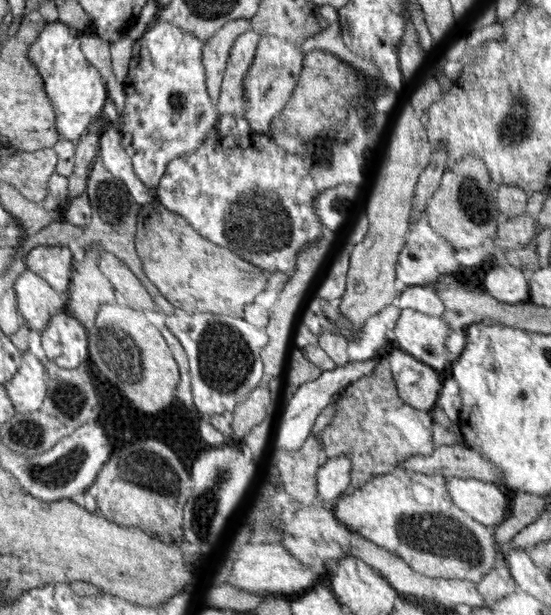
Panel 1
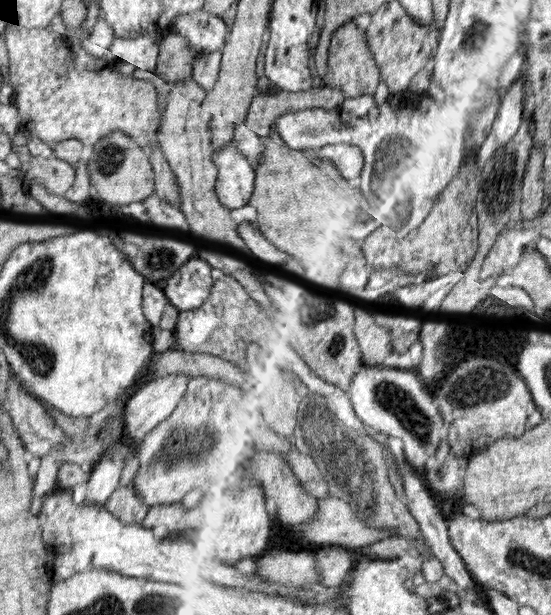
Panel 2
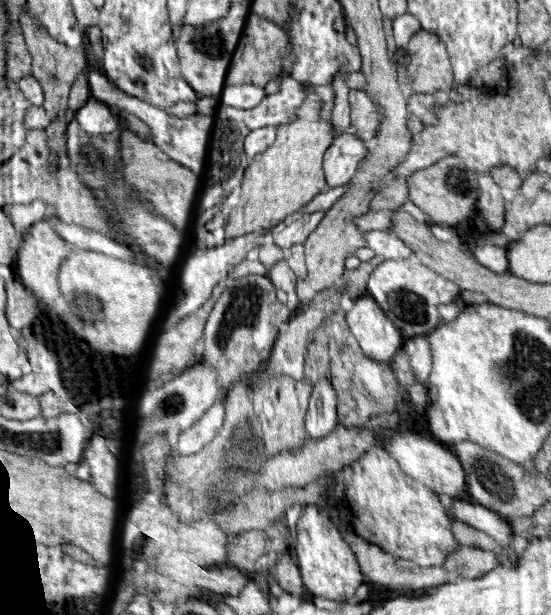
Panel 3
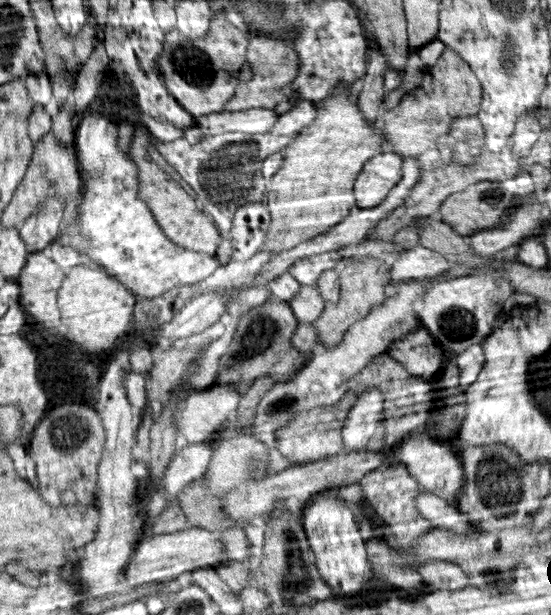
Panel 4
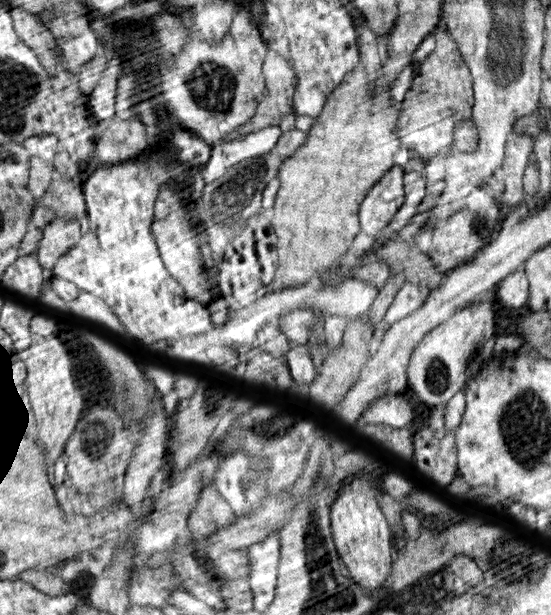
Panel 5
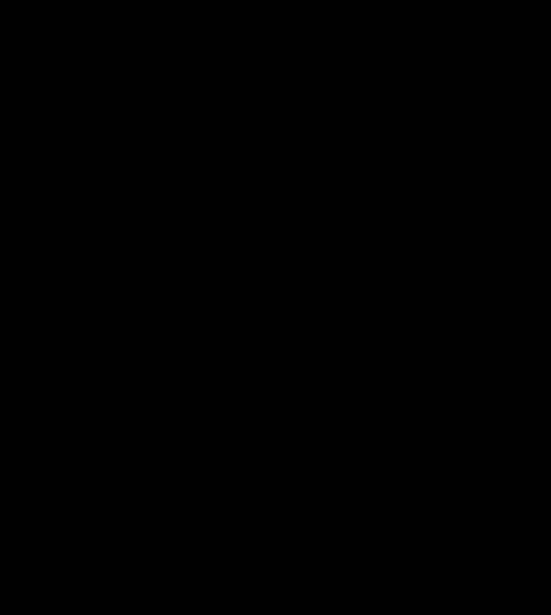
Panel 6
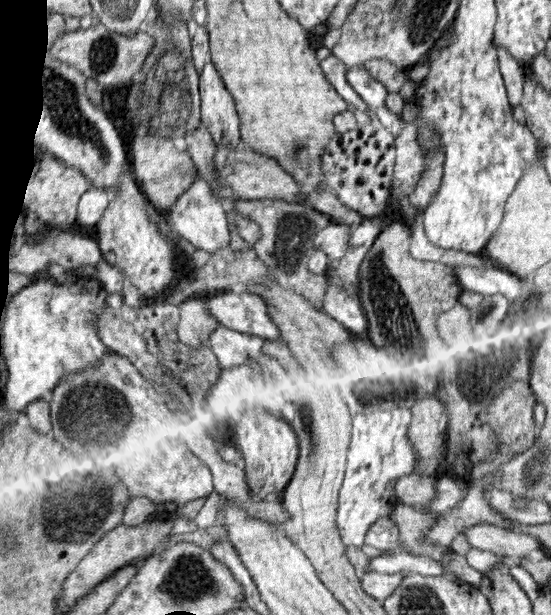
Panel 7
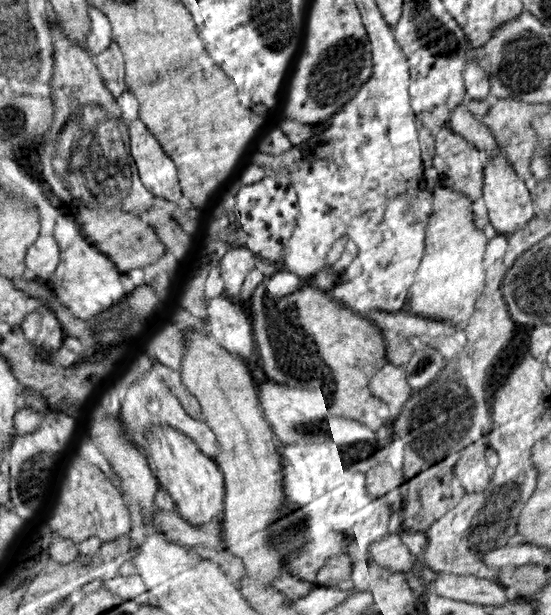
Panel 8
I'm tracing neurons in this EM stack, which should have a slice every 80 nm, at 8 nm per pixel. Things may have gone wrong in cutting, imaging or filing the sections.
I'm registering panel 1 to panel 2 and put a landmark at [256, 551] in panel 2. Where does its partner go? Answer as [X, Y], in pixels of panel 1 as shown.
[340, 597]

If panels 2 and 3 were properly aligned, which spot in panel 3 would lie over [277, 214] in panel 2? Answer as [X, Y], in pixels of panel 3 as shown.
[299, 195]

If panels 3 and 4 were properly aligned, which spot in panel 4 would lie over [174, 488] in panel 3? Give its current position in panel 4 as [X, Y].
[190, 506]

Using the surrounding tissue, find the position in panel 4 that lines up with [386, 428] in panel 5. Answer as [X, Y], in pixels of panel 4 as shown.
[400, 367]

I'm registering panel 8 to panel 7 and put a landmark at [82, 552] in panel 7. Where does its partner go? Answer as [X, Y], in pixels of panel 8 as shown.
[23, 599]

